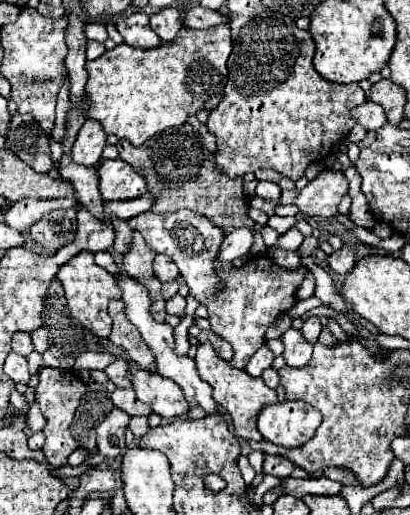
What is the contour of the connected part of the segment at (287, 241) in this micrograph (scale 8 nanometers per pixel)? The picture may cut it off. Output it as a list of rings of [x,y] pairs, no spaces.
[[[292,227],[290,231],[286,231],[284,235],[278,237],[278,241],[274,243],[274,247],[286,249],[286,251],[298,251],[298,247],[302,245],[302,241],[304,241],[304,235],[296,227]]]

